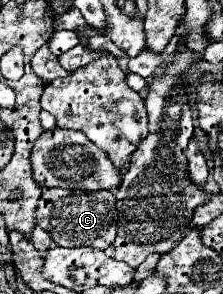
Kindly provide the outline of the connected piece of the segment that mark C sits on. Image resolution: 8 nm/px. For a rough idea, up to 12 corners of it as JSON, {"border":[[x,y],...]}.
{"border":[[46,188],[38,226],[64,248],[106,250],[112,192]]}

